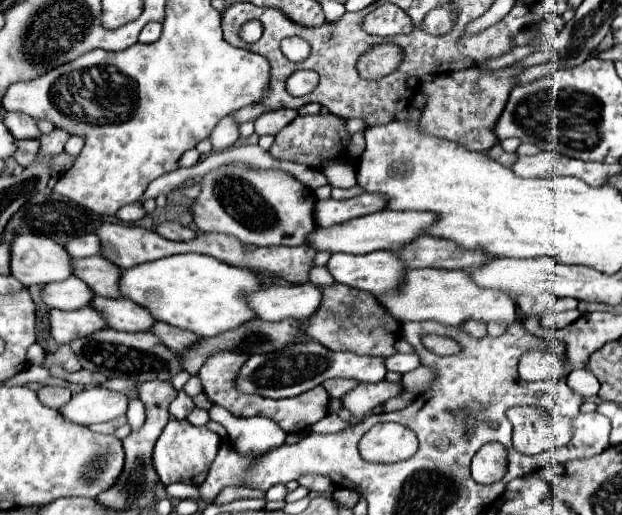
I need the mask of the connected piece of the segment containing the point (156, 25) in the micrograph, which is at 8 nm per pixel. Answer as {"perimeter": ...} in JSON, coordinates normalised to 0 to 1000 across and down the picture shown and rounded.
{"perimeter":[[[241,43],[238,50],[232,50],[232,58],[225,62],[225,82],[238,85],[238,82],[251,82],[260,66],[260,47],[257,43]]]}

